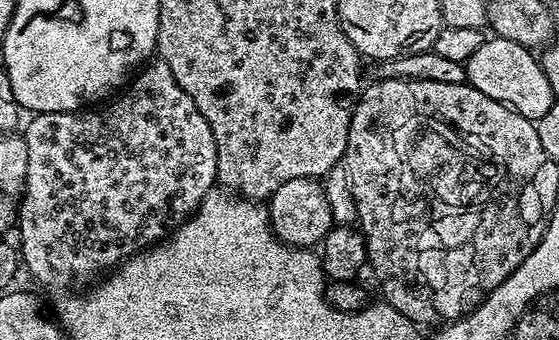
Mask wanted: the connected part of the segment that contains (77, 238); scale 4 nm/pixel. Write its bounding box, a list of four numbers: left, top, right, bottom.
[17,62,217,290]

